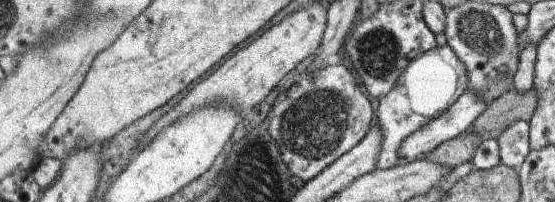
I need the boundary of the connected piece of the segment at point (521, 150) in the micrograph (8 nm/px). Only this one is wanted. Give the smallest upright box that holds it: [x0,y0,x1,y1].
[497,120,530,167]

